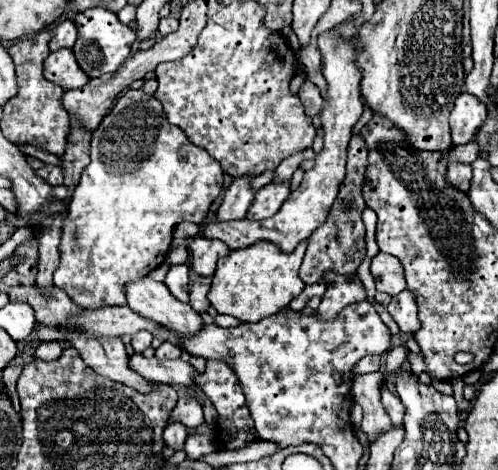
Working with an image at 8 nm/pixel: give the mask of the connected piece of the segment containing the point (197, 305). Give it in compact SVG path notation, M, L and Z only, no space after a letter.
M199 276L199 278L195 280L195 284L193 284L191 292L189 292L189 296L191 296L189 304L193 306L193 310L197 310L197 312L205 312L205 310L211 306L209 300L207 300L207 292L209 292L209 288L211 288L211 278L203 278L203 276Z

